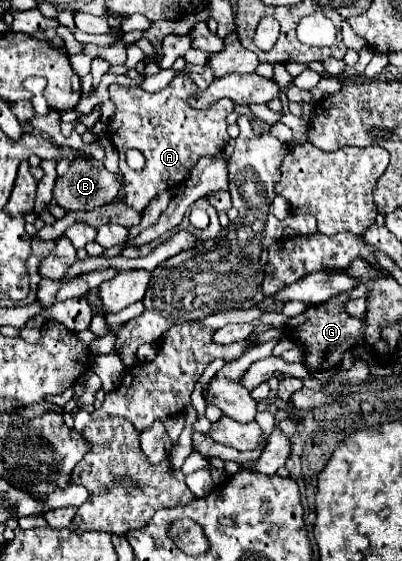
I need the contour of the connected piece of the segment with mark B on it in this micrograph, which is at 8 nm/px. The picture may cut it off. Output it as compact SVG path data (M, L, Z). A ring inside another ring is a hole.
M75 159L67 175L59 177L53 189L53 199L65 211L93 211L111 203L119 195L119 175L97 167L91 161Z

